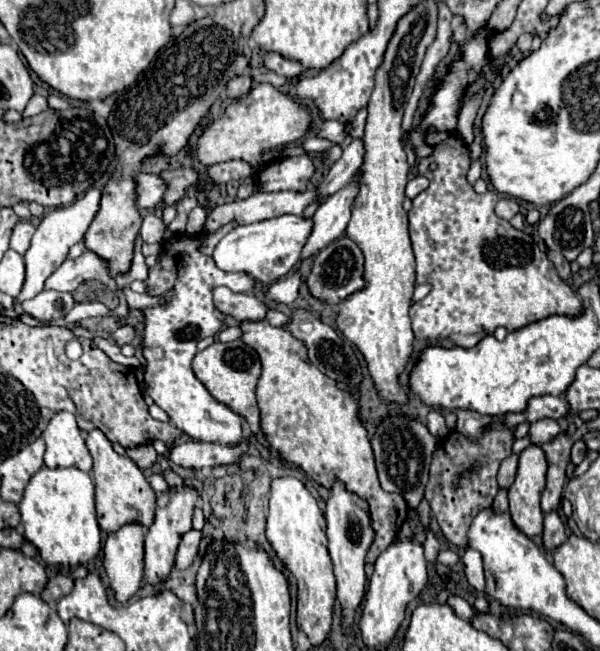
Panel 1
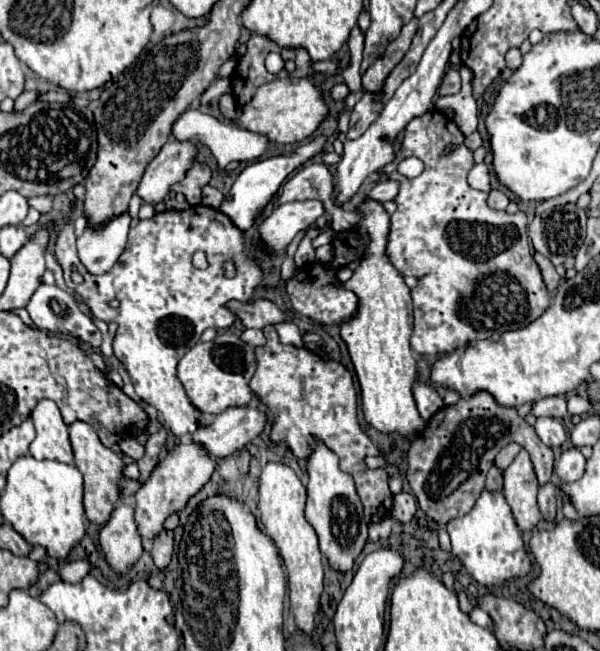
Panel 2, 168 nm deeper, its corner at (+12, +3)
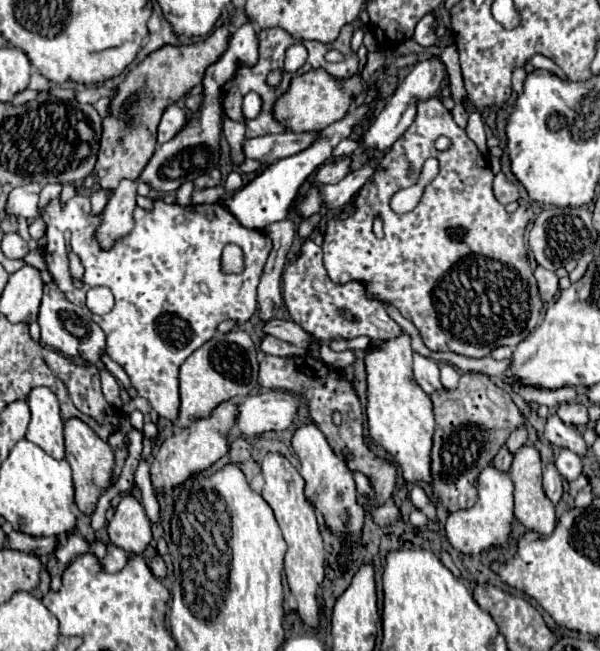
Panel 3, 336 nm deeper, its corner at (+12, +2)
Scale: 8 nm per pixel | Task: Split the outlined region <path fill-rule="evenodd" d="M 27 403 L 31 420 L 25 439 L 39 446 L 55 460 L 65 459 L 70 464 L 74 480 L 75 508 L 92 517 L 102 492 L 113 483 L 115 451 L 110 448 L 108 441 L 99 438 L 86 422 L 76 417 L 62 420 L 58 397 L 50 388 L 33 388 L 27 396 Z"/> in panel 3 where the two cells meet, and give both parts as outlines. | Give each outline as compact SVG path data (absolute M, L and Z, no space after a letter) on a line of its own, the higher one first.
M33 388L27 396L31 420L25 439L39 446L55 460L65 459L64 423L59 401L50 388Z
M76 417L65 421L64 437L65 460L73 472L75 508L92 517L102 492L113 483L115 451L110 448L108 441L99 438L86 422Z

